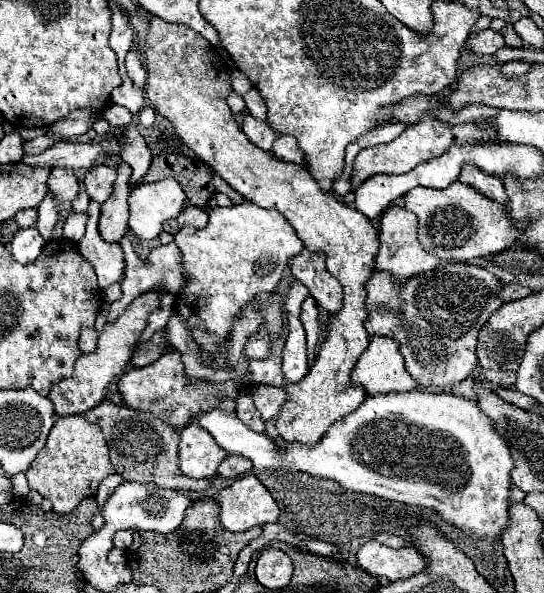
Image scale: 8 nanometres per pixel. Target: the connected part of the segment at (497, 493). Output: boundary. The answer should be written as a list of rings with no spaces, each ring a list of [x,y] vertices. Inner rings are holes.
[[[411,390],[411,392],[405,392],[405,394],[381,394],[381,398],[365,398],[365,402],[353,412],[349,414],[347,418],[343,418],[341,422],[335,422],[331,428],[329,428],[329,434],[325,434],[325,440],[321,440],[317,446],[313,446],[313,450],[305,450],[305,446],[293,446],[293,444],[287,444],[287,442],[281,442],[279,446],[275,446],[277,442],[273,438],[267,438],[265,434],[257,434],[253,430],[249,430],[239,418],[235,412],[225,412],[221,408],[211,408],[207,412],[199,412],[195,416],[195,422],[207,430],[217,442],[219,446],[227,452],[227,454],[237,454],[237,456],[245,456],[253,462],[255,468],[287,468],[287,470],[299,470],[299,472],[309,472],[313,476],[321,476],[321,478],[329,478],[329,480],[335,480],[339,482],[343,488],[347,490],[355,490],[355,492],[365,492],[365,494],[373,494],[373,496],[379,496],[379,498],[385,498],[385,500],[393,500],[393,502],[403,502],[403,504],[411,504],[415,506],[415,498],[417,498],[417,506],[423,506],[423,508],[431,508],[435,510],[437,514],[441,514],[449,524],[461,528],[475,544],[477,548],[485,554],[485,556],[493,556],[493,546],[497,542],[497,538],[501,538],[501,534],[507,530],[509,526],[509,496],[511,496],[511,470],[513,470],[513,458],[509,454],[509,448],[507,448],[507,442],[503,440],[501,434],[497,434],[493,422],[489,416],[485,416],[479,406],[473,402],[473,400],[467,400],[467,398],[461,398],[461,396],[455,396],[451,392],[443,392],[443,394],[429,394],[429,392],[421,392],[421,390]]]

